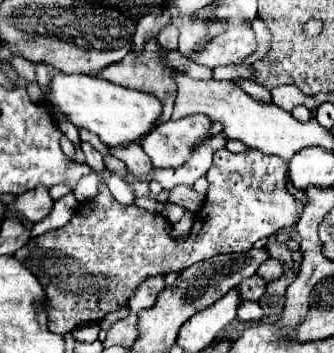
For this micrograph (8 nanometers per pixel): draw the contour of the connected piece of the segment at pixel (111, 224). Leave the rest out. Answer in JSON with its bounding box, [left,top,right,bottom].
[19,148,299,334]

